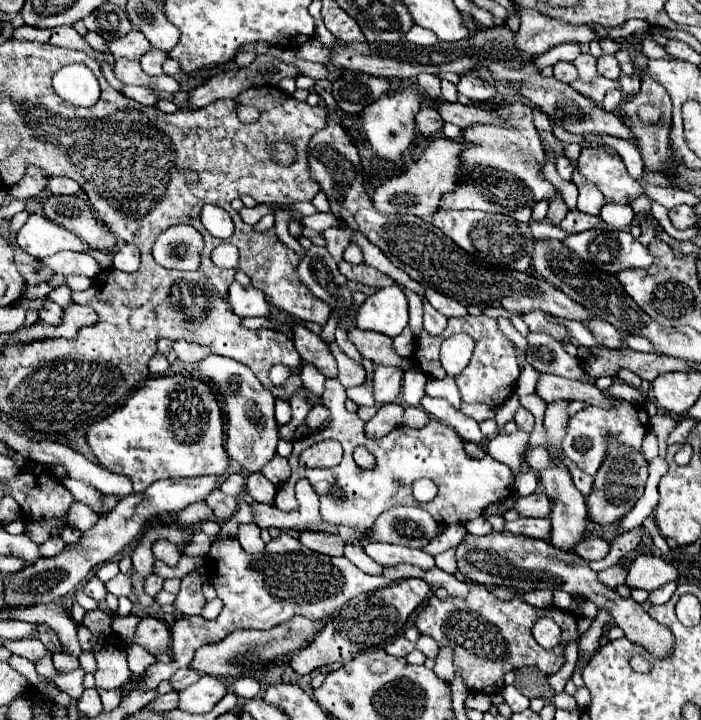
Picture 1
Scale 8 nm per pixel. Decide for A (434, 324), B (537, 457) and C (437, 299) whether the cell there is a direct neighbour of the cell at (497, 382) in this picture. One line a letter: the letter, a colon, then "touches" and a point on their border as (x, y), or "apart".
A: touches (445, 327)
B: apart
C: touches (457, 316)

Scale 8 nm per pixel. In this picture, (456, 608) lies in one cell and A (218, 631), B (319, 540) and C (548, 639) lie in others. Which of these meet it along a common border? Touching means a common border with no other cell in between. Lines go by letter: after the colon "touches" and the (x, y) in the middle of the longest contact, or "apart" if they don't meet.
A: touches (463, 595)
B: apart
C: touches (537, 641)

